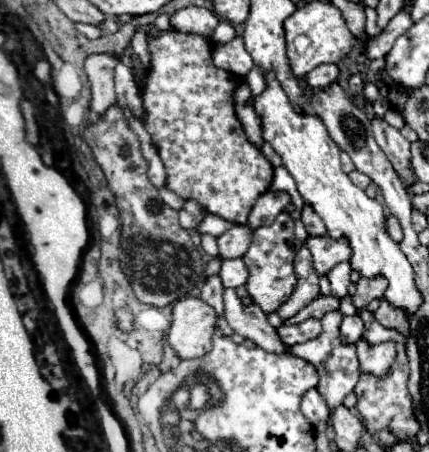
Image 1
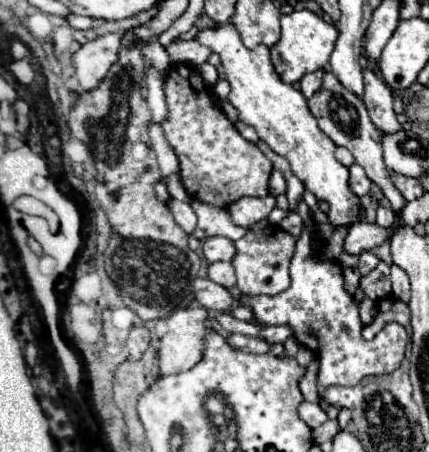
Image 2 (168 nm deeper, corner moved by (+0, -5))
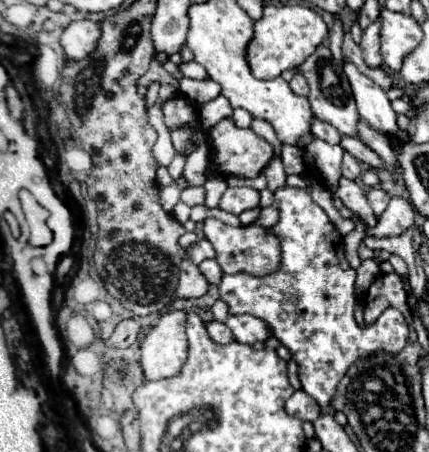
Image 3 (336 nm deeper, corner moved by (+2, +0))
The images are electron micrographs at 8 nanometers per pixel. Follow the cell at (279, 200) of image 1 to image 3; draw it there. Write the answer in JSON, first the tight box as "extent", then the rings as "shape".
{"extent":[219,187,259,213],"shape":[[[227,187],[227,191],[221,197],[219,209],[227,213],[243,213],[245,209],[253,209],[259,203],[259,191],[251,187]]]}

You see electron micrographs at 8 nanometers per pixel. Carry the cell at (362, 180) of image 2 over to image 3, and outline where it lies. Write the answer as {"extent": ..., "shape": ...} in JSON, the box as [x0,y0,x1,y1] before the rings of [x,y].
{"extent":[341,151,361,179],"shape":[[[347,151],[343,153],[343,165],[341,165],[341,169],[343,169],[343,177],[347,177],[347,179],[361,177],[361,165],[359,165],[359,161],[353,155],[349,155]]]}

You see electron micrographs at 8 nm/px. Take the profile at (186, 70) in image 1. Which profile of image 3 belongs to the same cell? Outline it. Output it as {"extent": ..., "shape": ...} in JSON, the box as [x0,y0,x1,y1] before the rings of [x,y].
{"extent":[209,117,273,177],"shape":[[[231,117],[219,121],[209,131],[209,139],[213,141],[213,147],[215,147],[215,157],[213,157],[213,163],[211,163],[211,171],[213,173],[241,175],[241,177],[257,177],[263,171],[263,167],[273,157],[273,147],[263,137],[259,137],[251,127],[247,127],[247,129],[237,127]]]}

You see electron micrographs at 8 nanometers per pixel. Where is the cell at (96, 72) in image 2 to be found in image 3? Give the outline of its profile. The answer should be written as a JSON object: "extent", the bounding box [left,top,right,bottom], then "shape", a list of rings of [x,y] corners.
{"extent":[61,19,101,61],"shape":[[[89,19],[71,21],[61,35],[61,45],[67,53],[67,59],[79,61],[85,59],[97,47],[99,37],[101,37],[101,29],[97,23]]]}

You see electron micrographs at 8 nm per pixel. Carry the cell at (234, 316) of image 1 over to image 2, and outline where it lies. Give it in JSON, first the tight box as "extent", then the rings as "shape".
{"extent":[193,278,235,312],"shape":[[[195,278],[193,288],[195,288],[195,298],[203,308],[231,312],[235,298],[231,296],[231,292],[227,288],[211,282],[209,278]]]}

